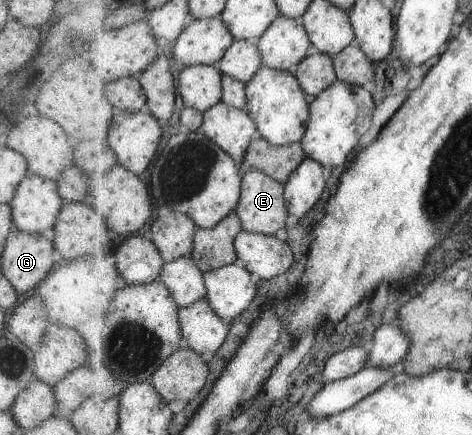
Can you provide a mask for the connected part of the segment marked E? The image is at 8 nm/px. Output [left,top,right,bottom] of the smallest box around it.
[236,170,290,236]

